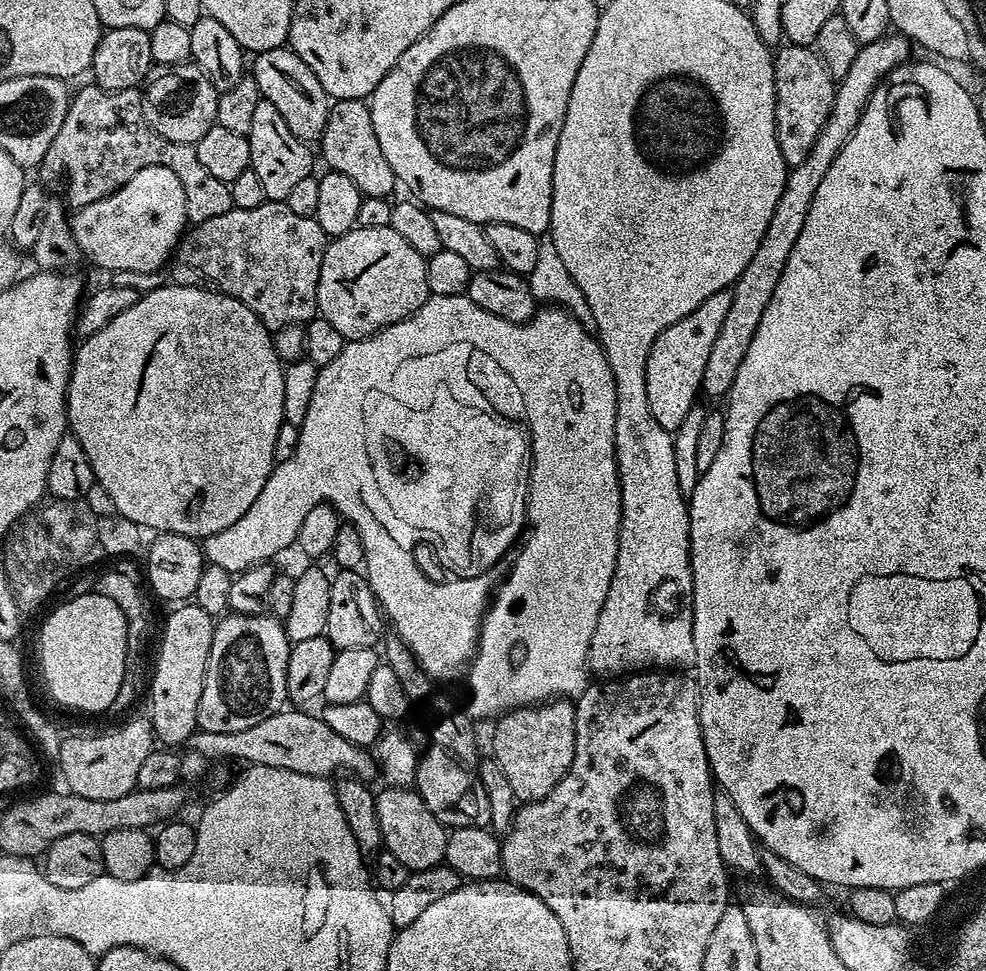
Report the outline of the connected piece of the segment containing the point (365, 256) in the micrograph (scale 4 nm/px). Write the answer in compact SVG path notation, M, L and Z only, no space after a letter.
M390 226L387 228L352 228L346 234L335 237L324 249L322 270L318 274L318 290L316 291L316 307L319 315L344 336L345 341L364 340L374 335L381 328L390 326L399 320L406 320L417 312L429 298L426 282L425 256L418 254L402 234L398 234Z

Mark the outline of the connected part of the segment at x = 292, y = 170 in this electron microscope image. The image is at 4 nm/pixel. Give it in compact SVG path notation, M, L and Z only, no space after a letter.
M263 98L254 106L254 118L250 121L250 130L246 135L250 146L250 166L262 182L265 197L287 201L295 183L313 171L312 152L308 149L311 147L305 141L294 138L290 126L286 126L286 118L278 114L278 106Z

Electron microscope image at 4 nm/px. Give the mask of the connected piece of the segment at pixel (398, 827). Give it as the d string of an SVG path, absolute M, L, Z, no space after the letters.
M415 787L384 788L375 793L376 813L380 823L380 839L383 845L402 862L405 869L421 870L435 867L444 858L448 841L446 828L440 825L441 817L426 806Z

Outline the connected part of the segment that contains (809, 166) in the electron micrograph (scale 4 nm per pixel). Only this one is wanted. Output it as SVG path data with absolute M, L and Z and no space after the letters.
M884 34L879 39L869 39L857 51L850 70L846 70L846 74L839 77L832 109L818 138L814 138L814 146L802 158L802 162L789 167L784 189L777 200L777 205L774 206L765 233L762 234L753 257L746 262L746 268L730 289L732 294L730 310L722 322L722 330L718 330L718 338L714 338L714 350L710 350L710 358L704 371L702 392L705 397L708 395L724 398L731 392L732 383L738 374L738 366L742 366L742 358L750 346L750 338L756 333L758 322L762 320L762 314L774 294L774 286L778 286L778 278L782 278L782 270L790 258L790 250L794 250L794 242L798 242L798 234L802 234L806 214L810 214L810 202L814 202L814 194L822 183L822 178L826 178L830 162L834 162L834 158L858 126L858 122L864 116L864 107L868 105L868 99L872 97L873 92L880 87L889 72L909 59L909 41L900 34L890 35Z

